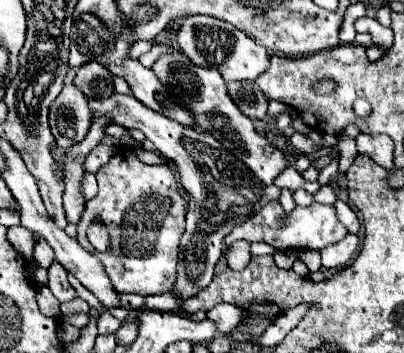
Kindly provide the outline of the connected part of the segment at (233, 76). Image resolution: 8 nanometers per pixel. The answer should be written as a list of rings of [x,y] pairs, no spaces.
[[[212,16],[184,18],[178,30],[178,46],[194,64],[220,70],[224,80],[256,80],[270,66],[270,54],[264,46],[256,44],[252,38],[248,38],[232,24],[216,20]]]

